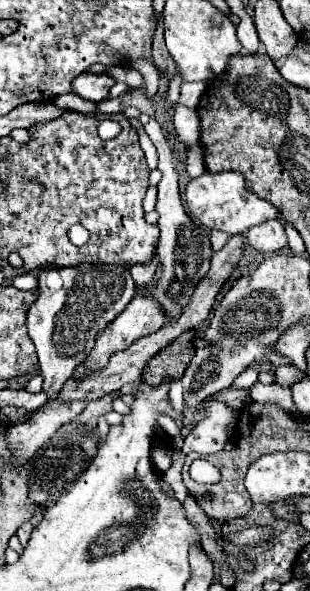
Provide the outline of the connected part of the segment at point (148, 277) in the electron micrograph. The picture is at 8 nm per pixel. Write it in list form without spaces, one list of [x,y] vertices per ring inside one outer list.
[[[154,257],[154,263],[148,263],[148,265],[134,265],[134,267],[130,269],[130,275],[132,275],[136,287],[148,287],[148,285],[152,285],[156,267],[158,267],[158,259],[156,259],[156,257]]]

